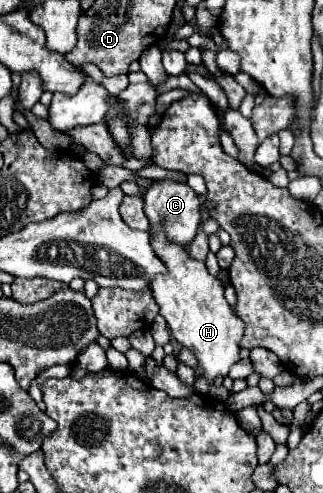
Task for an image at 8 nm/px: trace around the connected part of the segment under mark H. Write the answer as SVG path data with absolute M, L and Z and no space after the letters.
M150 232L150 242L154 252L168 266L166 276L156 276L152 280L152 294L160 306L160 314L168 322L174 338L188 348L202 368L202 374L196 374L194 388L198 394L210 394L210 384L222 376L228 376L228 370L240 362L240 340L244 336L244 322L224 298L224 286L214 278L206 264L188 256L186 248L178 244L168 244L164 234Z

